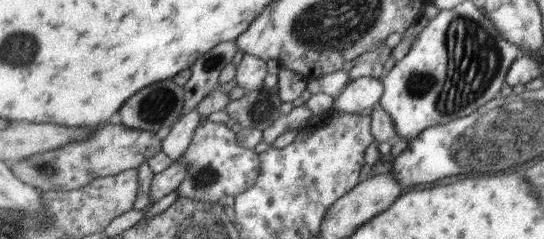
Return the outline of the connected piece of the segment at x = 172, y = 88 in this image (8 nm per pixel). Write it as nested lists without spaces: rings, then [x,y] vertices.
[[[164,80],[138,91],[119,109],[116,119],[130,129],[156,133],[181,116],[185,90],[174,80]]]

